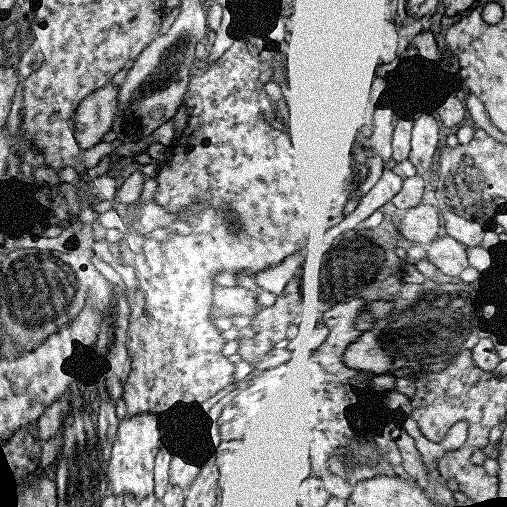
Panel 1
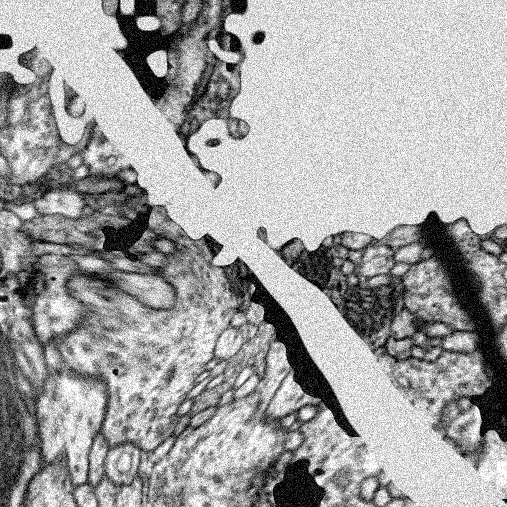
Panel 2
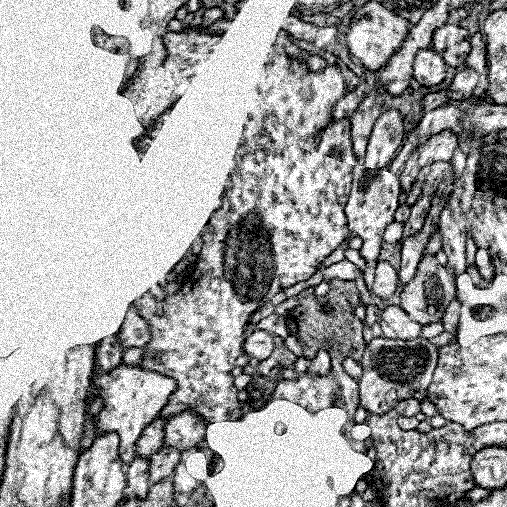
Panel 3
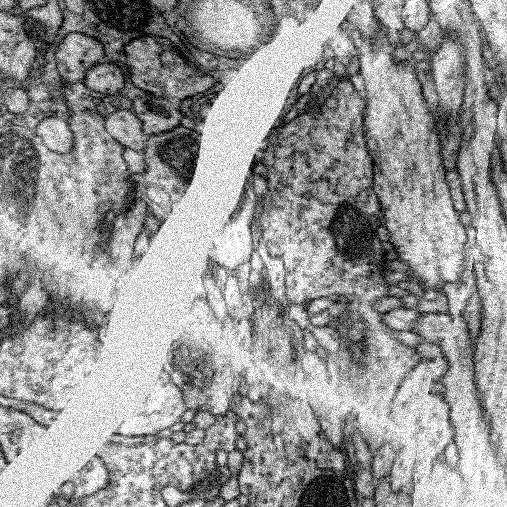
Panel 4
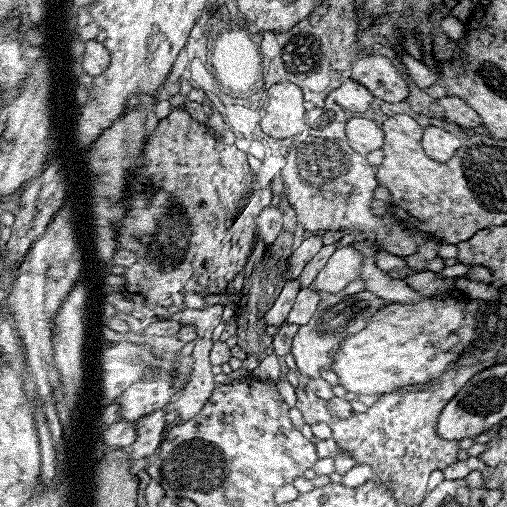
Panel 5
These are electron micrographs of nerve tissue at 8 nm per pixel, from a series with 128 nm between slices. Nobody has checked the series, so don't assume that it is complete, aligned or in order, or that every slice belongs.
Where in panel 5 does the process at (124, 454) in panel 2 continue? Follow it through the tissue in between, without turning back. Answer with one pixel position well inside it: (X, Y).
(151, 394)

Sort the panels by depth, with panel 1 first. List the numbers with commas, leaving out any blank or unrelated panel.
1, 2, 3, 4, 5

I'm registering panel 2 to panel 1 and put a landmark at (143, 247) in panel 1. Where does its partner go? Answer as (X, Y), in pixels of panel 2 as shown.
(143, 272)

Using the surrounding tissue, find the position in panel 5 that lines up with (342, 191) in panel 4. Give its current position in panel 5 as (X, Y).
(181, 215)

